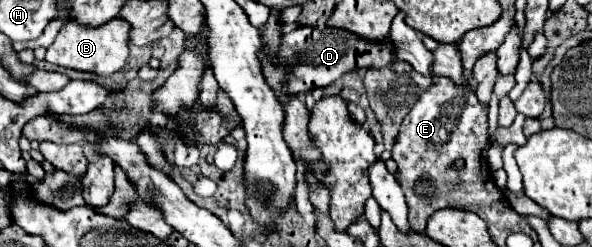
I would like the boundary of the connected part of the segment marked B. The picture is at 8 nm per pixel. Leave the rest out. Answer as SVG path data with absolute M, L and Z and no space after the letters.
M68 20L62 30L58 32L54 44L46 52L46 62L62 66L62 68L72 68L80 72L94 72L100 76L110 76L126 64L128 58L128 36L130 36L130 24L126 20L110 20L102 24L100 28L88 28L82 26L74 20Z

